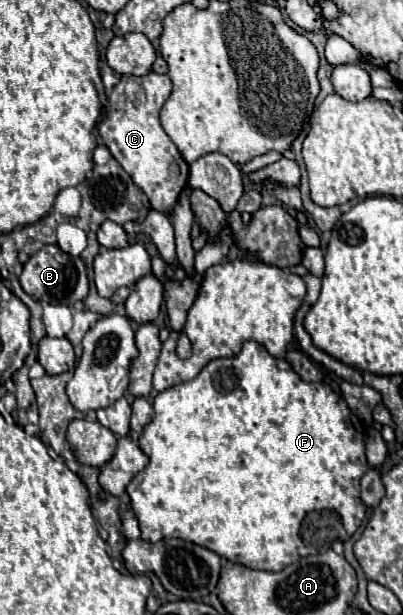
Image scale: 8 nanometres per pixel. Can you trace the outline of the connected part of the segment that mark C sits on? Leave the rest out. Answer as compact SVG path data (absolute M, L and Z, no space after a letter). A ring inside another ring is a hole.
M149 72L145 76L123 76L121 82L113 88L111 96L107 98L105 114L99 124L101 142L111 150L113 158L121 164L121 168L131 176L137 188L141 188L153 210L169 212L173 210L179 194L187 186L189 168L183 162L179 150L165 134L159 122L159 110L171 94L171 80L165 74ZM133 80L137 90L127 94L127 82Z

